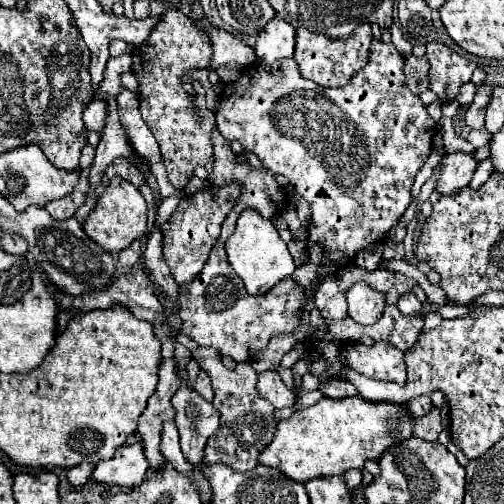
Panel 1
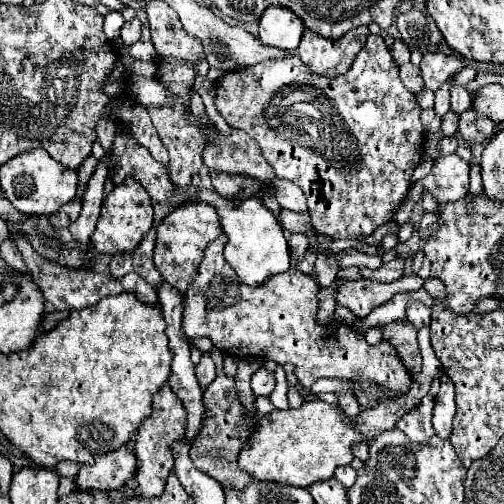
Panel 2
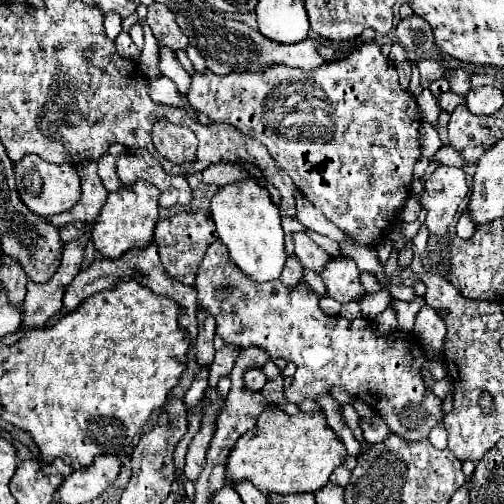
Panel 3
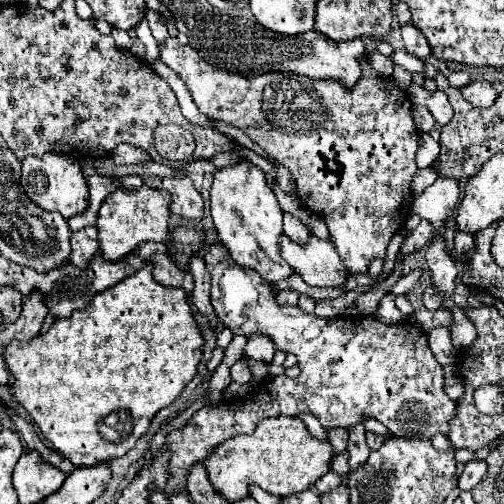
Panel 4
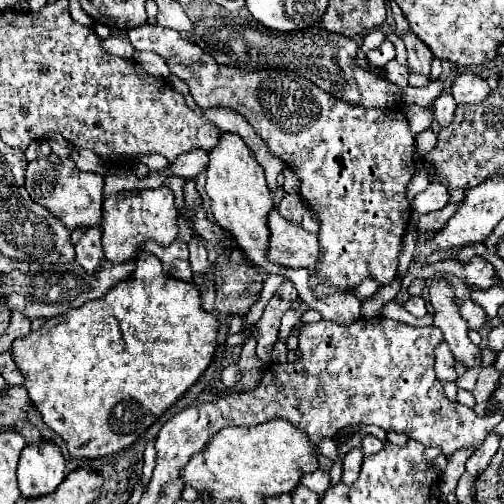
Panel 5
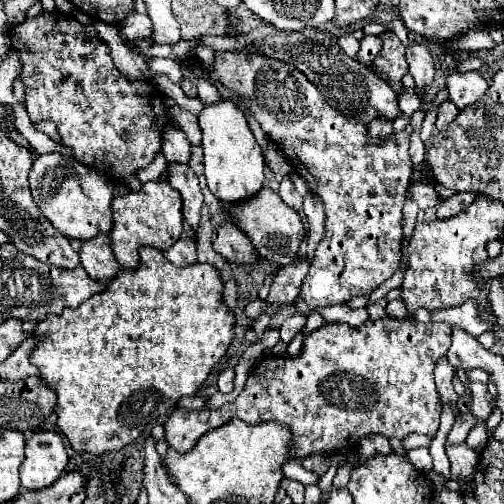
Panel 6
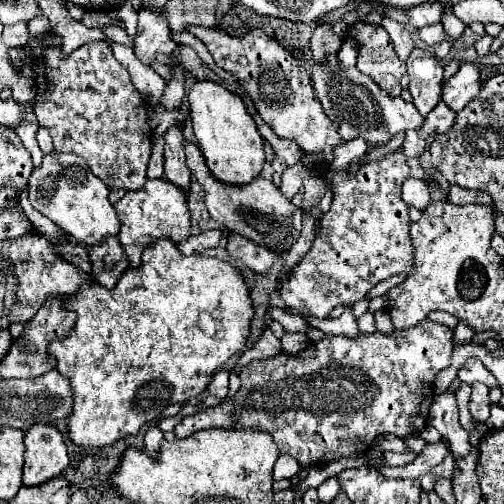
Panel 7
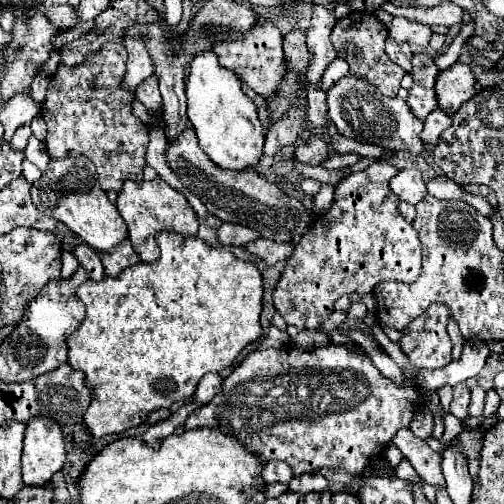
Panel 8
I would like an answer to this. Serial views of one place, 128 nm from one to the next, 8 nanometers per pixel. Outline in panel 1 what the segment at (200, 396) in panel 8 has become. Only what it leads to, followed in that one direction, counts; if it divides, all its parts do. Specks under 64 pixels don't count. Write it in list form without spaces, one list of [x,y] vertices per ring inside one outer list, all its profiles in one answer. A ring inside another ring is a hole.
[[[262,372],[258,374],[258,394],[266,398],[276,408],[292,406],[296,400],[296,394],[280,380],[278,372]]]

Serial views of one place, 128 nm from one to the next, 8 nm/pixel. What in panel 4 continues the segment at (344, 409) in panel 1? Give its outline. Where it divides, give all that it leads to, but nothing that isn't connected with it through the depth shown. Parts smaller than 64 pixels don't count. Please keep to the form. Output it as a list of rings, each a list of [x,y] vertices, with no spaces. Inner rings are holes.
[[[276,416],[258,422],[256,432],[248,436],[234,436],[220,444],[206,460],[210,484],[228,500],[236,502],[248,496],[248,486],[258,484],[274,496],[290,496],[312,488],[318,478],[330,472],[334,448],[328,440],[314,438],[300,418]]]

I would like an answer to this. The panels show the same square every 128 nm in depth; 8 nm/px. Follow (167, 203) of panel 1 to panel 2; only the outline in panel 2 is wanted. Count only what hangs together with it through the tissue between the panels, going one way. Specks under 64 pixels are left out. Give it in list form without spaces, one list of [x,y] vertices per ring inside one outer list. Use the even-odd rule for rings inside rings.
[[[150,228],[150,232],[144,236],[144,244],[138,244],[136,250],[132,252],[122,252],[112,258],[110,272],[114,278],[120,278],[128,272],[140,274],[150,286],[158,288],[164,280],[160,272],[156,270],[152,262],[152,252],[154,252],[154,240],[156,240],[156,228]]]

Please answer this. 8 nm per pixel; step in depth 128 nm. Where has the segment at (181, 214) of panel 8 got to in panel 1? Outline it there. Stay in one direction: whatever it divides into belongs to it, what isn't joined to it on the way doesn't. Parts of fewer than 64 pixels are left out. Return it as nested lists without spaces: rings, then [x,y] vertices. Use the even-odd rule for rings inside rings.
[[[112,178],[104,194],[98,196],[94,210],[84,220],[82,228],[104,250],[108,250],[110,254],[118,254],[120,250],[124,250],[128,244],[132,244],[146,232],[146,202],[140,190],[126,180]]]

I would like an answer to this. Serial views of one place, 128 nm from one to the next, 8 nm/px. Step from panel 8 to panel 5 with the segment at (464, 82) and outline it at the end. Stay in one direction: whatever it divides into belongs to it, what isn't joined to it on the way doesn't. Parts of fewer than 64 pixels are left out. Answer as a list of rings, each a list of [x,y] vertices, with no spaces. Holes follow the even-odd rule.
[[[462,74],[452,84],[452,96],[462,104],[478,104],[490,94],[490,86],[476,74]]]

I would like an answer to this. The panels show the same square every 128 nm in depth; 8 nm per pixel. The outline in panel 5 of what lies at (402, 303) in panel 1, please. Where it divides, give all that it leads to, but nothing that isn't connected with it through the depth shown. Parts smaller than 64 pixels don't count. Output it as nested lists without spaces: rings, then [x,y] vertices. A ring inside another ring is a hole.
[[[440,342],[436,348],[434,348],[434,354],[436,354],[436,374],[440,378],[442,384],[446,382],[454,382],[456,380],[456,372],[454,372],[454,356],[452,356],[452,350],[448,348],[446,342]]]

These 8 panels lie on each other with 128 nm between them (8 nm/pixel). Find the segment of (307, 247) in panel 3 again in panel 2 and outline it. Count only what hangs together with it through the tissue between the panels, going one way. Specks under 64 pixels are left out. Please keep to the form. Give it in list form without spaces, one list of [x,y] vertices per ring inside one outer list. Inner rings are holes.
[[[322,252],[318,254],[318,260],[316,260],[316,270],[318,270],[318,282],[322,288],[330,286],[338,274],[338,262],[334,258],[334,254],[330,252]]]

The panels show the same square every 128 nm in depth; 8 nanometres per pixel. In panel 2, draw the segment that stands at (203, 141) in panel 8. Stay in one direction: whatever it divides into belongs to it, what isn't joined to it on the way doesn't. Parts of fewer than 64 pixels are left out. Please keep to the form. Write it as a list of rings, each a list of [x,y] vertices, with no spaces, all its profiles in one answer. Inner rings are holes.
[[[202,188],[198,194],[200,200],[212,202],[214,208],[218,210],[224,234],[228,236],[224,258],[244,284],[254,288],[266,282],[270,276],[290,270],[290,250],[288,250],[288,242],[282,236],[282,228],[276,222],[274,214],[258,198],[248,198],[240,202],[240,206],[234,206],[234,202],[220,198],[214,190]]]

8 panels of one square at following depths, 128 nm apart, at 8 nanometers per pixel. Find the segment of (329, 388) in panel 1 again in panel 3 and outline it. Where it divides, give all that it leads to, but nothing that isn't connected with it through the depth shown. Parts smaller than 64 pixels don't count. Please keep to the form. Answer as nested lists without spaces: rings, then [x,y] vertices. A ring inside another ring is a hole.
[[[346,404],[346,406],[342,406],[342,410],[344,410],[344,418],[346,418],[346,426],[348,428],[352,428],[352,432],[356,434],[356,438],[362,442],[362,446],[364,446],[364,450],[366,450],[366,442],[364,442],[364,438],[362,438],[362,430],[360,430],[360,426],[358,426],[358,414],[356,414],[356,410],[354,410],[354,406],[352,404]]]

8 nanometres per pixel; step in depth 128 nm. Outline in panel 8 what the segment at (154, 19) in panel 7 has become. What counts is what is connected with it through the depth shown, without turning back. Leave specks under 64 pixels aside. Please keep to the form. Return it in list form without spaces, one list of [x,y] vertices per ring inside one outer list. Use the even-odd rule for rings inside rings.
[[[144,36],[140,38],[126,38],[124,40],[126,50],[128,50],[128,70],[124,76],[124,86],[136,88],[136,84],[148,76],[154,74],[154,64],[152,58],[144,46]]]

